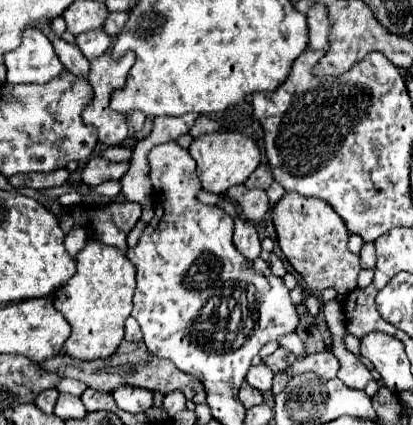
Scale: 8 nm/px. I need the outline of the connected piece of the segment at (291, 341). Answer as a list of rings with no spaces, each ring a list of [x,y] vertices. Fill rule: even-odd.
[[[293,333],[293,335],[285,335],[285,339],[281,339],[281,343],[279,345],[283,345],[283,347],[287,347],[291,353],[295,353],[297,357],[301,357],[303,355],[303,341]]]

